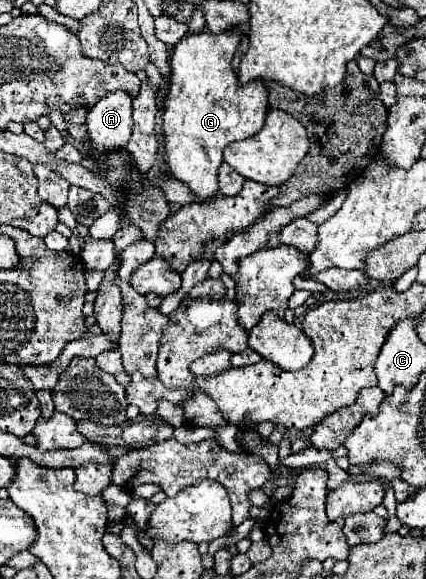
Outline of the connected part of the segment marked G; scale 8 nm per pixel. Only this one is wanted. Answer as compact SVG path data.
M240 30L212 34L188 34L184 36L170 54L170 86L168 96L162 104L162 136L164 136L164 162L168 174L186 184L200 200L212 200L218 194L218 168L222 164L222 150L236 142L250 138L260 132L268 112L268 88L262 82L250 82L246 86L238 86L238 74L232 68L232 56L240 44Z

